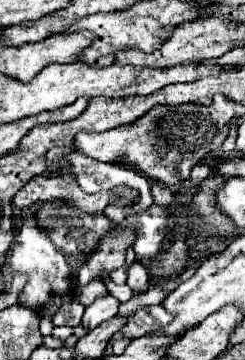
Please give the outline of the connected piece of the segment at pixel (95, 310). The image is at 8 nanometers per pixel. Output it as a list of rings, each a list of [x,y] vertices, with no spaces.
[[[105,294],[105,296],[99,296],[95,298],[93,304],[89,304],[85,308],[85,316],[83,316],[83,326],[85,328],[97,328],[101,322],[113,318],[119,310],[119,300],[113,298],[111,294]]]

